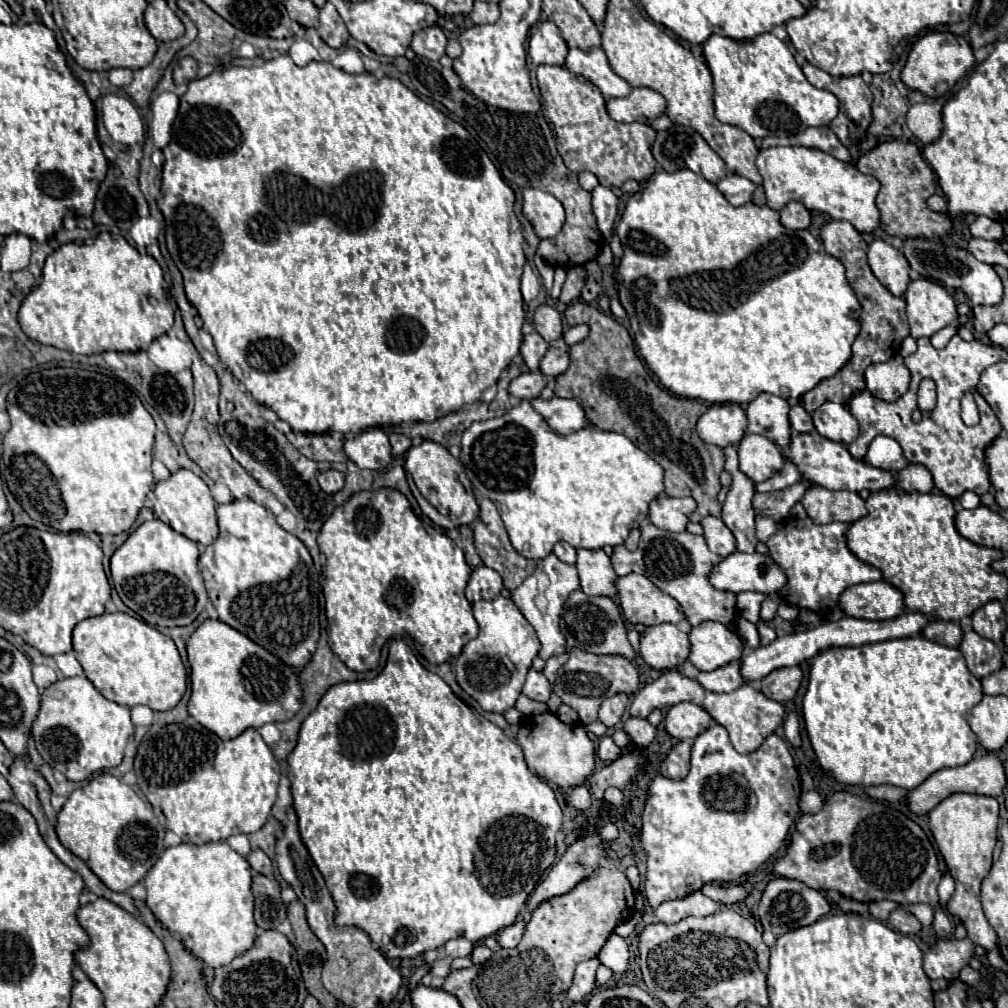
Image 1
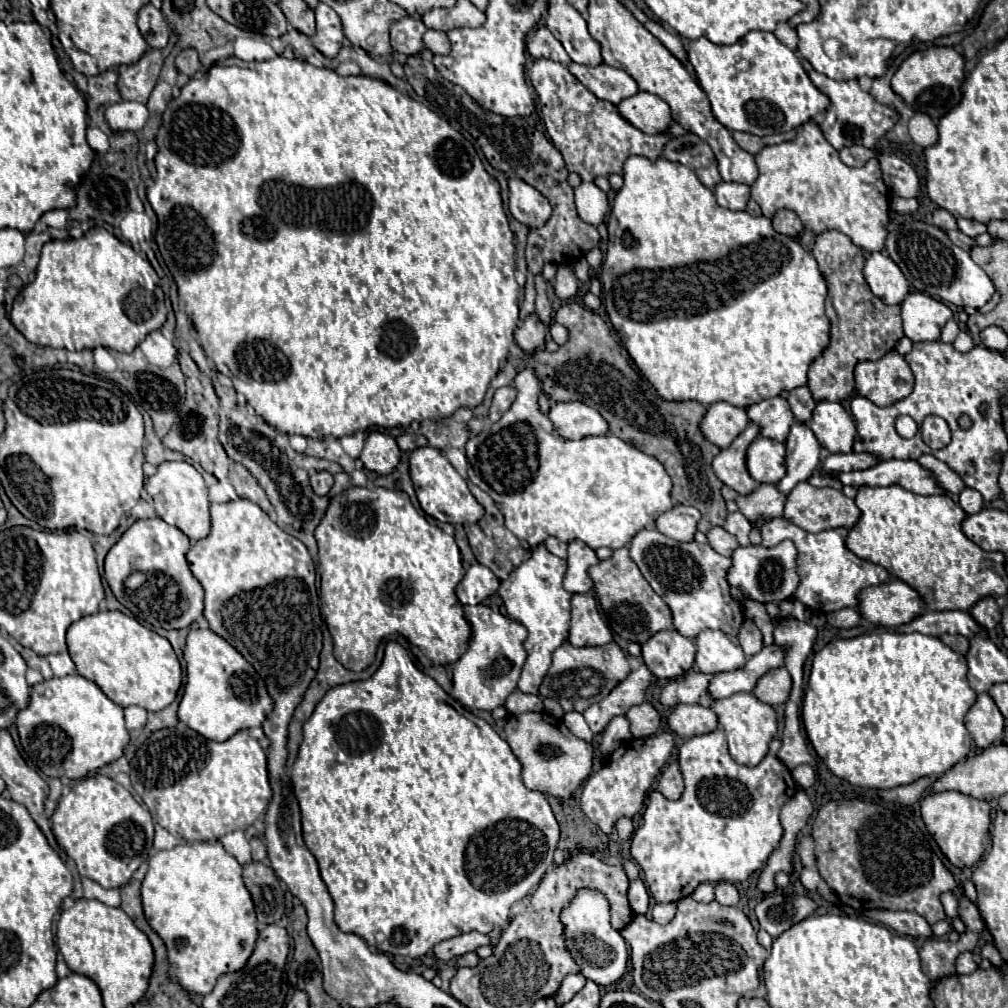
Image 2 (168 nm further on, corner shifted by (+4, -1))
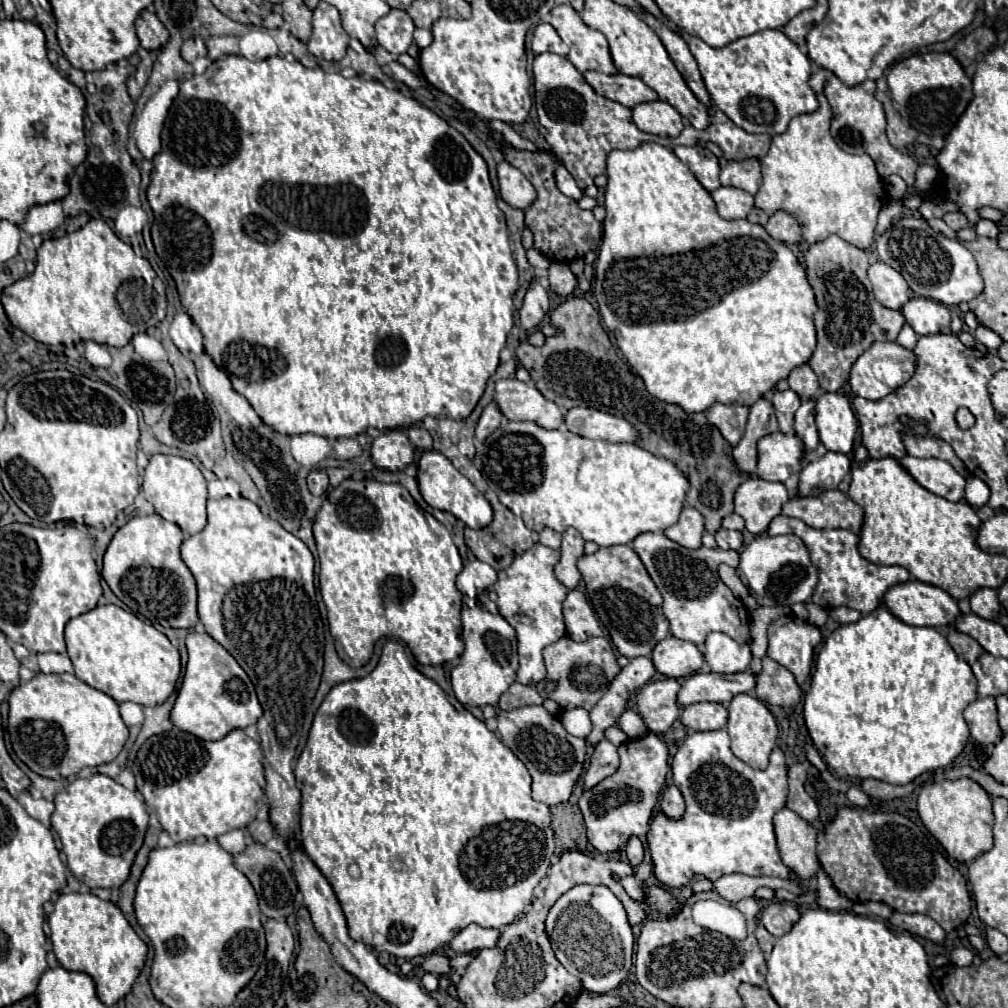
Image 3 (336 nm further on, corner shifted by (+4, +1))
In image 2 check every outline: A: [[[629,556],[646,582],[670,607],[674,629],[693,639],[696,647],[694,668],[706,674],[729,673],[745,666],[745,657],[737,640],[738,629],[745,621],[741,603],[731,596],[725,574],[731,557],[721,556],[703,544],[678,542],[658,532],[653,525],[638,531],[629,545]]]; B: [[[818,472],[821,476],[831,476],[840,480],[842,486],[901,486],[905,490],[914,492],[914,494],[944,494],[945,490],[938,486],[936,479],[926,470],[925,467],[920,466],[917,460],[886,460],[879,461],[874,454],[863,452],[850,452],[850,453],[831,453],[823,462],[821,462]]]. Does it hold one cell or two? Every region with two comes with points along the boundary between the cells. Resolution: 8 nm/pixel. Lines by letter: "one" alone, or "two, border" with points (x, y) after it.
A: two, border (736, 637), (725, 633), (721, 629), (707, 628), (703, 629), (693, 639)
B: two, border (878, 460), (874, 465), (865, 469), (830, 473), (820, 468)

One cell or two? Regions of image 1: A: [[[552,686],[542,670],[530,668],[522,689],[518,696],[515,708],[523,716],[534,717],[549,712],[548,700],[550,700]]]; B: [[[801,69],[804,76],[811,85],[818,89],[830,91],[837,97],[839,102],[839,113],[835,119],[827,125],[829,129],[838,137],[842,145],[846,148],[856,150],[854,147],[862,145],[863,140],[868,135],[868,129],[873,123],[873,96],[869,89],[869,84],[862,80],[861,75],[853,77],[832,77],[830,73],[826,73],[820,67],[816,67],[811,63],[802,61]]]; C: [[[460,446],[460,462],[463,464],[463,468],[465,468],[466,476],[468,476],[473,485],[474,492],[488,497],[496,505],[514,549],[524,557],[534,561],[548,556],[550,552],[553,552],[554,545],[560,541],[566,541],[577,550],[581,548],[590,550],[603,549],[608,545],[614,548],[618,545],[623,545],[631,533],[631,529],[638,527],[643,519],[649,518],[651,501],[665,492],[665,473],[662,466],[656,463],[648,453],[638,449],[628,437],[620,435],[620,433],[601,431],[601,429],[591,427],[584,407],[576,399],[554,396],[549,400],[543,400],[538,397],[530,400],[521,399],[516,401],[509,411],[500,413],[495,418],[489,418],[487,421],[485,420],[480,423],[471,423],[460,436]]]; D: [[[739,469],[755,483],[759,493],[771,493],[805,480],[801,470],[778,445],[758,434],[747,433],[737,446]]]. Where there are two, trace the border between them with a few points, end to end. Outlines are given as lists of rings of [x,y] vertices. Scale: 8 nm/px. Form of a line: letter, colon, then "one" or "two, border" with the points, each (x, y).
A: two, border (522, 694), (534, 700), (546, 702)
B: one
C: two, border (529, 400), (545, 422), (553, 430), (561, 434), (569, 434), (584, 427), (590, 427)
D: two, border (786, 457), (782, 461), (783, 464), (780, 470), (762, 482), (755, 484)

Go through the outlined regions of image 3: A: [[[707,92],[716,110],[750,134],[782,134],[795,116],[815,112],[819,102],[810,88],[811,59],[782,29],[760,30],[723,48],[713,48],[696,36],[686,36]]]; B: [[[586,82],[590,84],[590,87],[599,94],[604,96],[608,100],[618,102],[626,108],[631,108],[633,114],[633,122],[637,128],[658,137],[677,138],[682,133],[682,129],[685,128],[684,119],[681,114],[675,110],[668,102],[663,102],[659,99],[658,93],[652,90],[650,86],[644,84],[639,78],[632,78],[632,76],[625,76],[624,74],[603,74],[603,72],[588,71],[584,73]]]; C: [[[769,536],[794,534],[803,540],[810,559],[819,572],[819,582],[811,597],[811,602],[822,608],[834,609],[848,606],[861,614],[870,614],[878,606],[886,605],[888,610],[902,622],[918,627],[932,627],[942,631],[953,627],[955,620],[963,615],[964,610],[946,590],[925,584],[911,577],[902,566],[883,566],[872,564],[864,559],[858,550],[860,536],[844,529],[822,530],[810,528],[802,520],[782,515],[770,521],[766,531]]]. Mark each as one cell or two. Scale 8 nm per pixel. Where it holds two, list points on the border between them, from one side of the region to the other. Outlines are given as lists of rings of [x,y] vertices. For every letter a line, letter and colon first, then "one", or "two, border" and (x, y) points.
A: one
B: two, border (659, 99), (637, 103), (631, 109)
C: two, border (911, 578), (893, 585), (884, 594), (882, 598), (883, 604)

